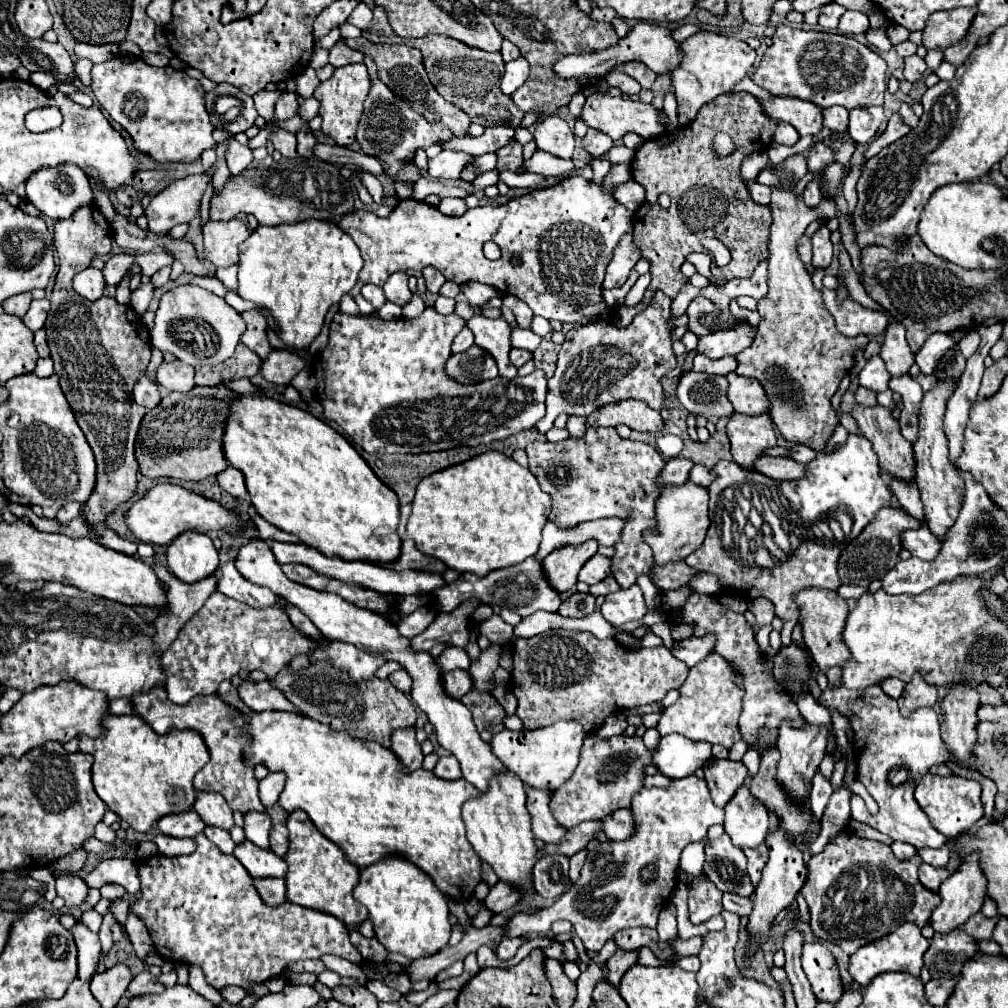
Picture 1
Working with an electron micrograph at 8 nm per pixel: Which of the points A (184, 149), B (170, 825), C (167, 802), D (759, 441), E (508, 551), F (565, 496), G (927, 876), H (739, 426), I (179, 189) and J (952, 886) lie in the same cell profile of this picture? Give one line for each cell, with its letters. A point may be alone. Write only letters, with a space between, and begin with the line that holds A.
A
B
C
D H
E
F
G
I
J

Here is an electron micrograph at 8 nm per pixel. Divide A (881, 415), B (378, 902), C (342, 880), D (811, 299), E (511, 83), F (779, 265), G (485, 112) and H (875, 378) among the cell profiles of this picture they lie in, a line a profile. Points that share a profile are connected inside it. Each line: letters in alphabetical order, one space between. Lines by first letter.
A
B
C
D F
E
G
H

